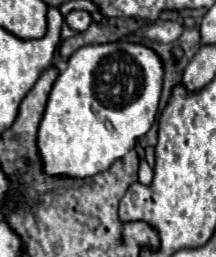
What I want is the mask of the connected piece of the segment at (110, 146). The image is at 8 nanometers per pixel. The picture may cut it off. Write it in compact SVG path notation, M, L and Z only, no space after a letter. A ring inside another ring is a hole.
M108 42L96 46L82 46L68 60L68 68L56 78L40 128L38 154L42 158L42 172L48 176L88 178L108 170L120 156L134 148L136 140L144 136L158 112L162 92L162 62L158 54L142 44Z

